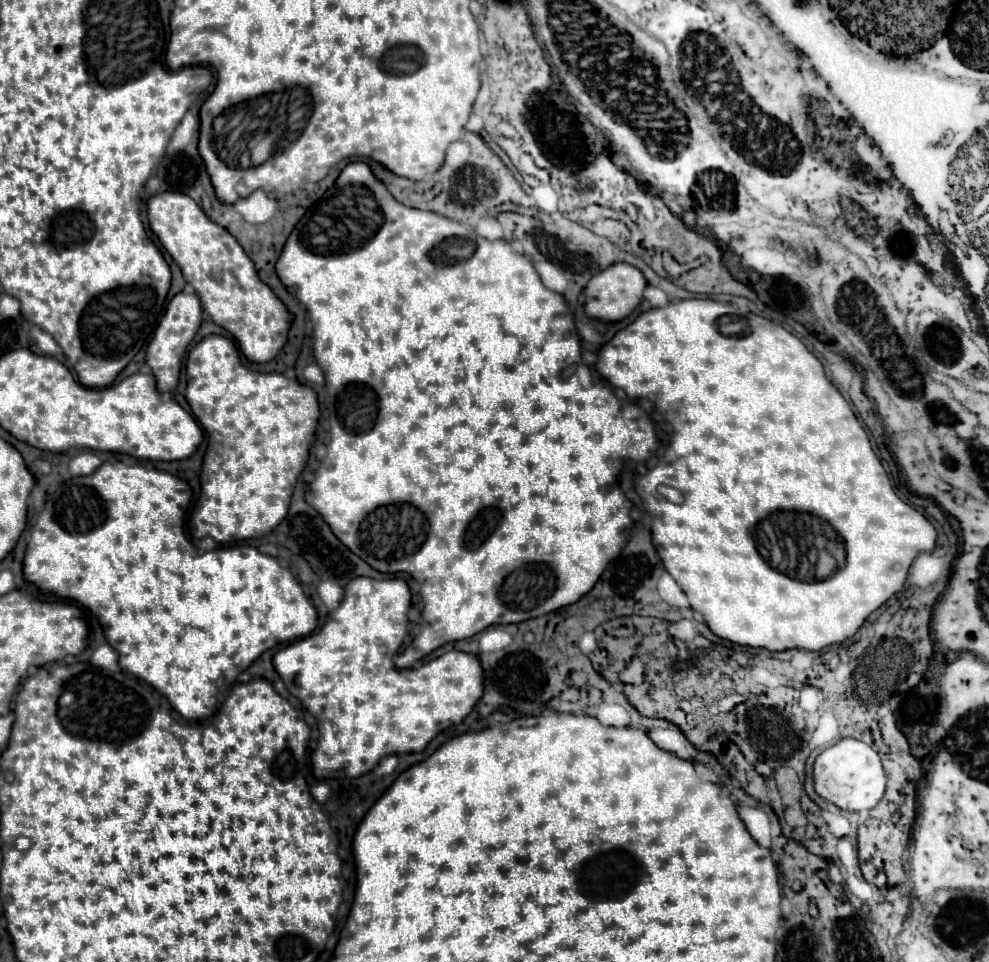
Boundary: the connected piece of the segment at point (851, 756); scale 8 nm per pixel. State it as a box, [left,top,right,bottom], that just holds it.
[812,737,886,811]

